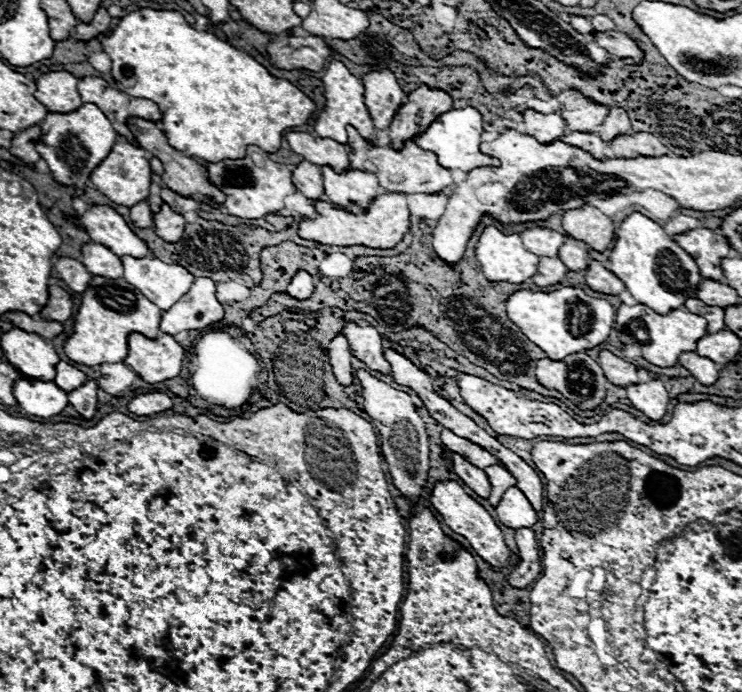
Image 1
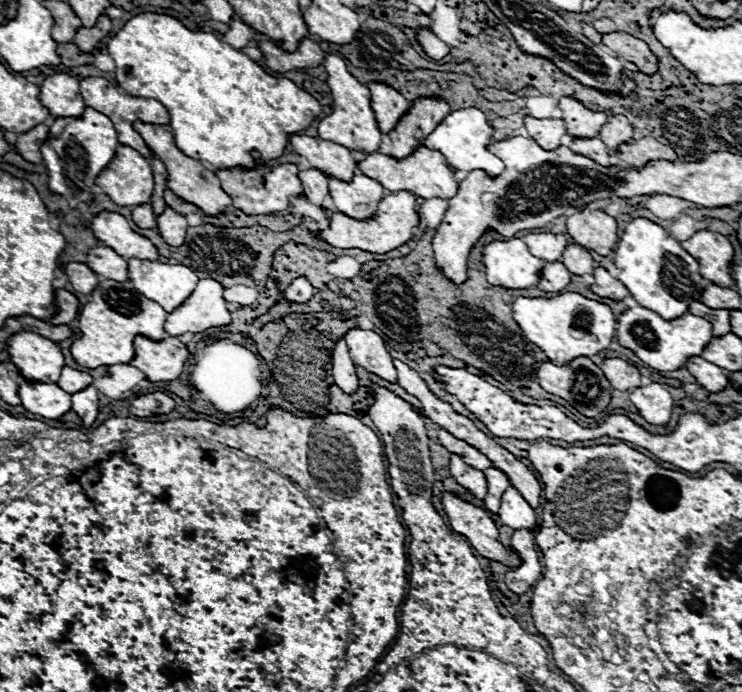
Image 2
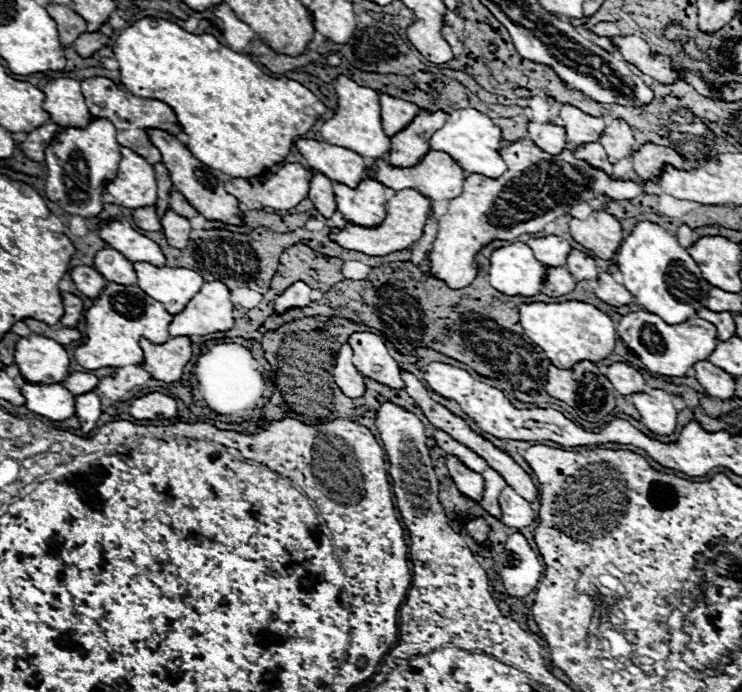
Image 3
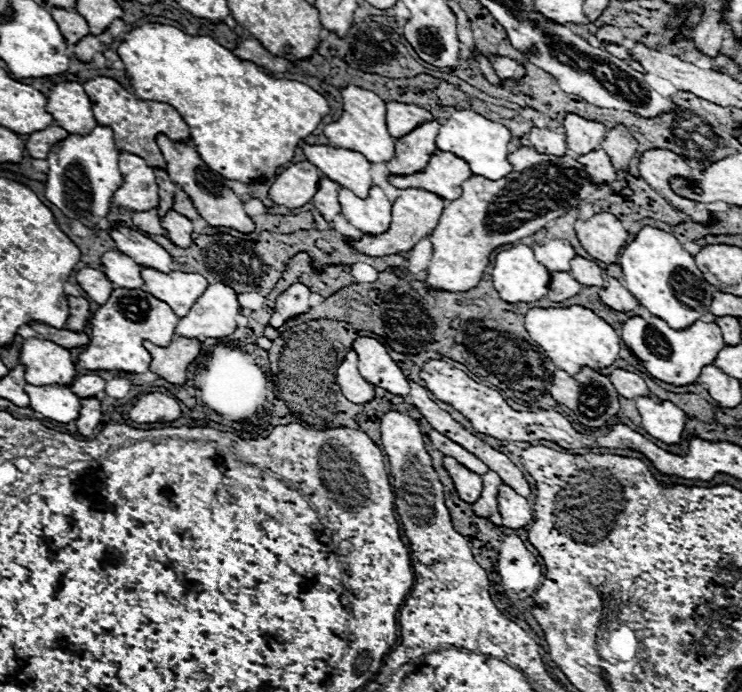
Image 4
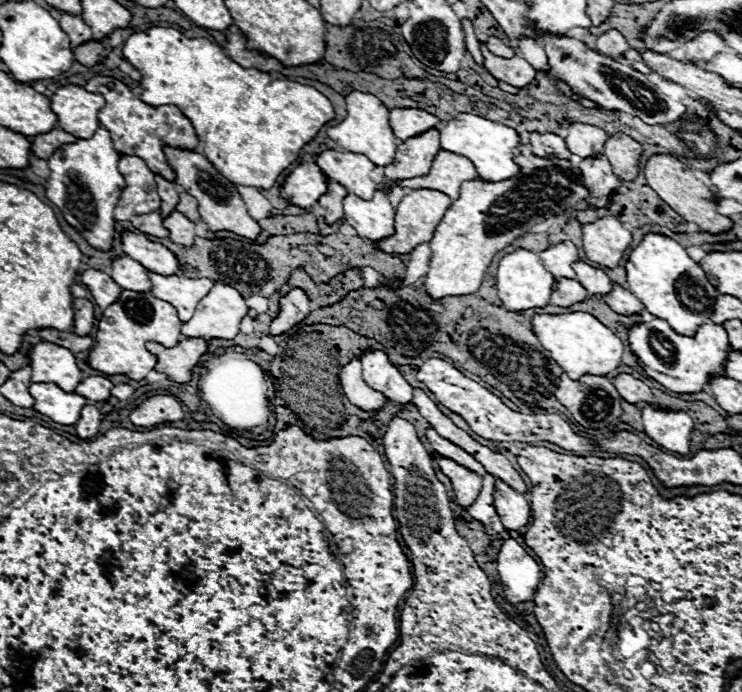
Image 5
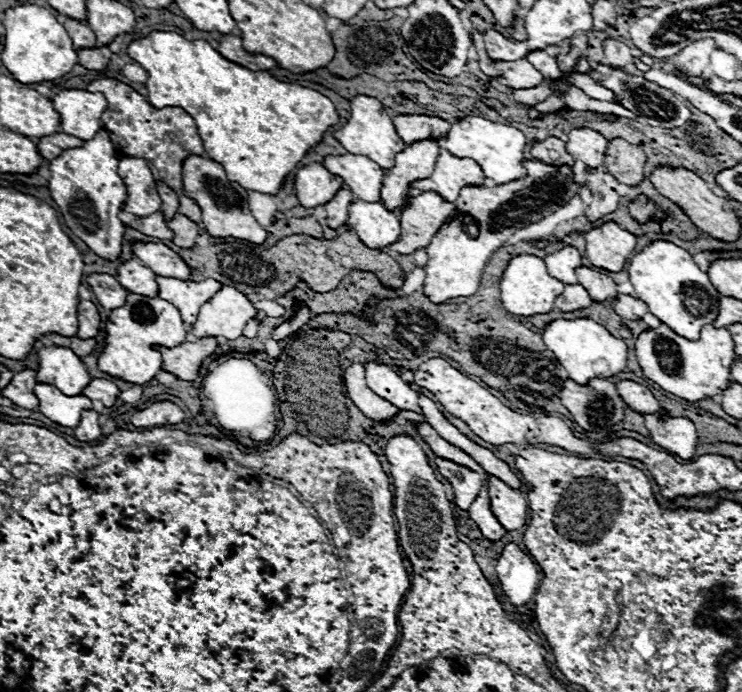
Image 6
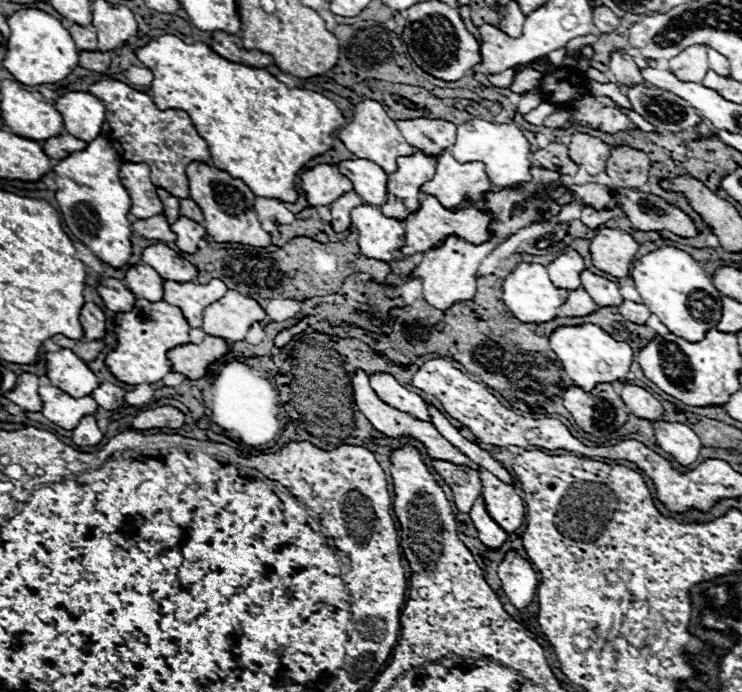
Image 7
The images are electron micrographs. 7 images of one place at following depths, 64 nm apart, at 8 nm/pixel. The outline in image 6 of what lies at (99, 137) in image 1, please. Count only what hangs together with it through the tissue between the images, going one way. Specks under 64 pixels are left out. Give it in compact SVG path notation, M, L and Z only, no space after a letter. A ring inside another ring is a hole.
M100 130L98 136L94 136L92 140L86 140L78 148L62 150L58 158L50 160L50 172L52 172L52 176L48 180L50 198L58 204L66 224L70 226L70 230L80 240L86 240L86 246L106 260L118 258L118 254L122 252L122 238L124 238L124 224L120 222L118 212L122 210L122 204L126 200L126 186L124 186L122 178L118 176L118 160L120 160L120 154L114 150L106 130Z

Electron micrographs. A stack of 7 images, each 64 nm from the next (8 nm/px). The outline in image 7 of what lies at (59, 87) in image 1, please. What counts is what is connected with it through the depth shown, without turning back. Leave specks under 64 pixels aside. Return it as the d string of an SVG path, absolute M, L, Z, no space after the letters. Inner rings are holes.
M68 92L62 94L54 108L62 114L64 130L84 142L94 140L102 132L106 106L100 98L90 92Z

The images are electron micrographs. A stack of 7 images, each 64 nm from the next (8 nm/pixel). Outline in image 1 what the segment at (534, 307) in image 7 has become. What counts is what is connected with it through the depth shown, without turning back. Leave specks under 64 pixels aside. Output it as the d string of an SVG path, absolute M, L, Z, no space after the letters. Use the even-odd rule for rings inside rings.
M496 224L484 226L476 244L476 260L484 276L494 282L520 284L538 270L538 256L522 244L522 238L516 232L504 234Z

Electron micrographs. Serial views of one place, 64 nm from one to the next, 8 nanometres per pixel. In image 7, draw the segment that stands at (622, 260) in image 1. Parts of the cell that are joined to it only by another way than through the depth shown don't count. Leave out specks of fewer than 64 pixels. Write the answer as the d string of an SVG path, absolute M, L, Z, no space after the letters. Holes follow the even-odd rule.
M660 246L634 260L630 278L642 296L642 302L680 338L700 342L710 328L716 328L722 316L722 294L714 288L712 278L698 266L698 262L684 250L674 246Z

